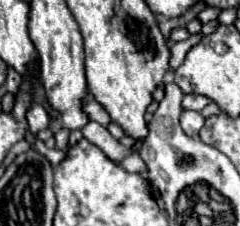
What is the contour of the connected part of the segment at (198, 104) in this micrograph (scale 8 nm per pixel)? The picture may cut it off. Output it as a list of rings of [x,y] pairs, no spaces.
[[[186,94],[184,100],[182,100],[182,110],[196,110],[200,112],[210,100],[206,96],[200,96],[200,94]]]

